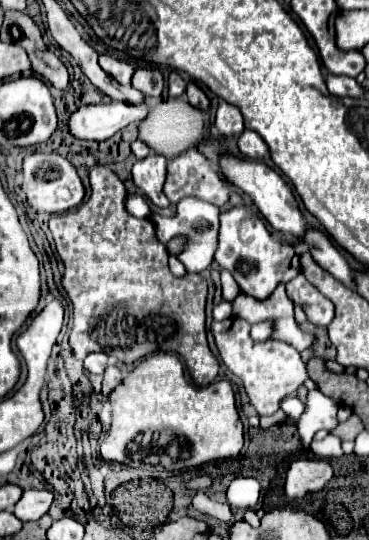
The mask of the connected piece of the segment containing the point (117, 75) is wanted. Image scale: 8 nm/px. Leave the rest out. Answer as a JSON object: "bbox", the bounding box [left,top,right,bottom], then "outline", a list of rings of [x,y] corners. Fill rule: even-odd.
{"bbox":[100,53,134,85],"outline":[[[108,53],[100,55],[100,67],[102,67],[108,75],[112,75],[114,79],[118,79],[118,83],[124,83],[124,85],[130,83],[132,73],[134,73],[134,67],[132,67],[130,63],[120,61],[120,59],[116,59],[116,57],[108,55]]]}

